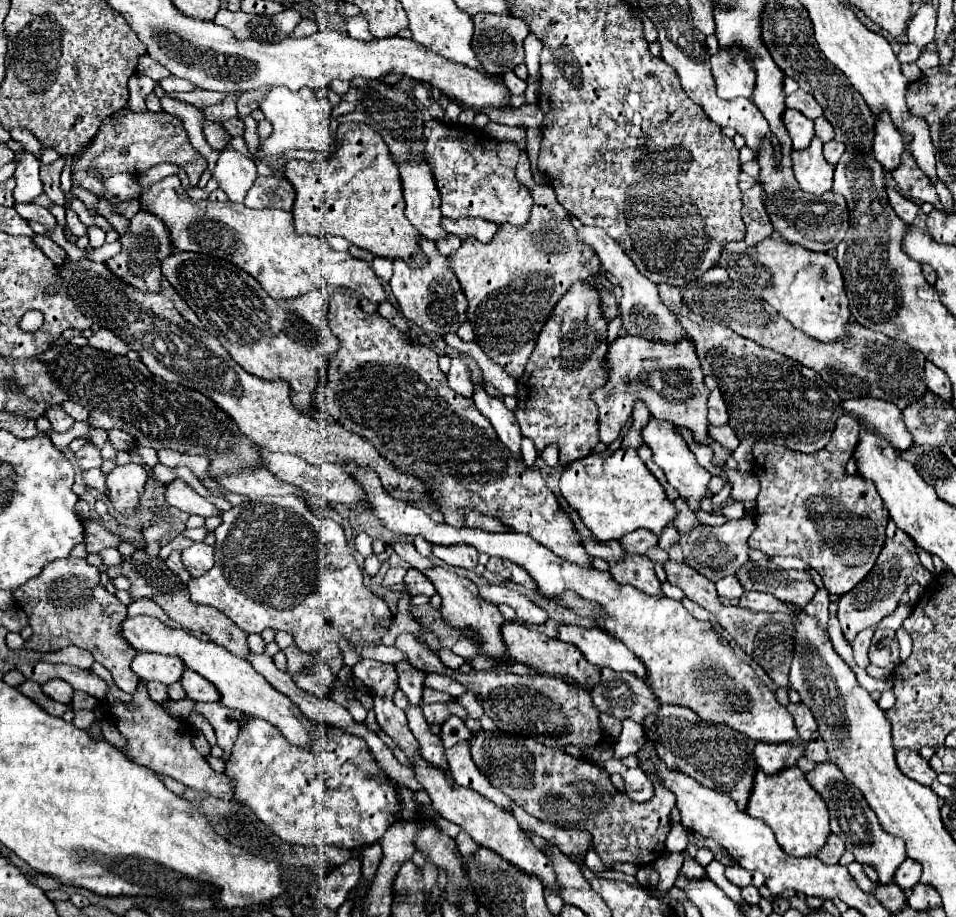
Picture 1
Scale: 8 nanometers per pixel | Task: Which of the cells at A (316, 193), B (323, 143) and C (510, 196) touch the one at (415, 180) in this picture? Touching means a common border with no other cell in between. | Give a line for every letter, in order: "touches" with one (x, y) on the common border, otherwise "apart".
A: touches (405, 203)
B: apart
C: touches (436, 187)

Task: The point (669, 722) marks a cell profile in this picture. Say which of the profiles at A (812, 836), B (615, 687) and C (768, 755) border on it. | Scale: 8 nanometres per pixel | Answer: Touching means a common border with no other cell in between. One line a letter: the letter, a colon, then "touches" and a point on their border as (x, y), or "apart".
A: touches (751, 789)
B: touches (650, 712)
C: touches (753, 756)

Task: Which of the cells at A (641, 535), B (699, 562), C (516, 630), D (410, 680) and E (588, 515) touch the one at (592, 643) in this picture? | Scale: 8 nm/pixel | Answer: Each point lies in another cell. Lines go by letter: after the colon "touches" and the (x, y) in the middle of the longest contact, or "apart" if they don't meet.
A: apart
B: apart
C: touches (580, 651)
D: apart
E: apart

